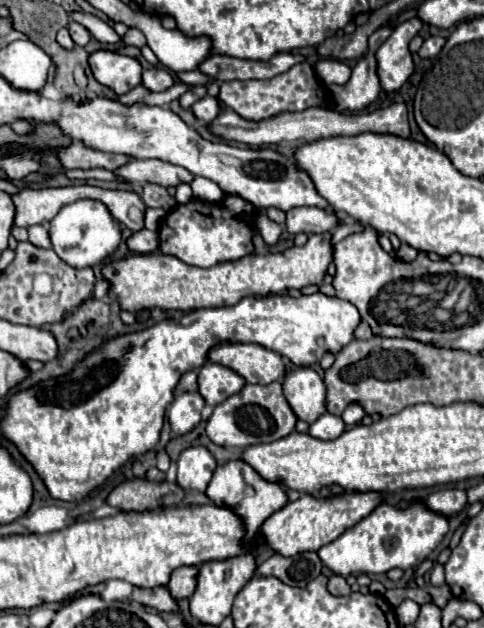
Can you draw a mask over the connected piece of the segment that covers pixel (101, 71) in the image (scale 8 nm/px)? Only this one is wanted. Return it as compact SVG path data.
M98 50L90 56L90 68L94 78L112 88L118 96L128 94L142 84L142 66L136 58L122 56L110 50Z

